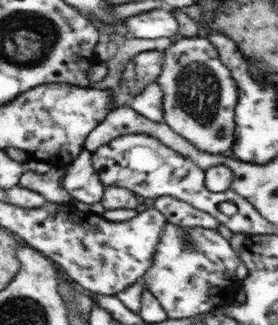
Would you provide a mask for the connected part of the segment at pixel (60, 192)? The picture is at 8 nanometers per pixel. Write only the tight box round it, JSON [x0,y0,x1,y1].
[19,168,72,203]

